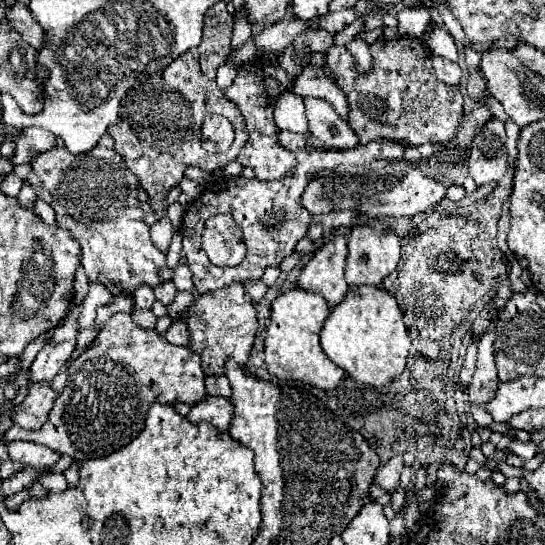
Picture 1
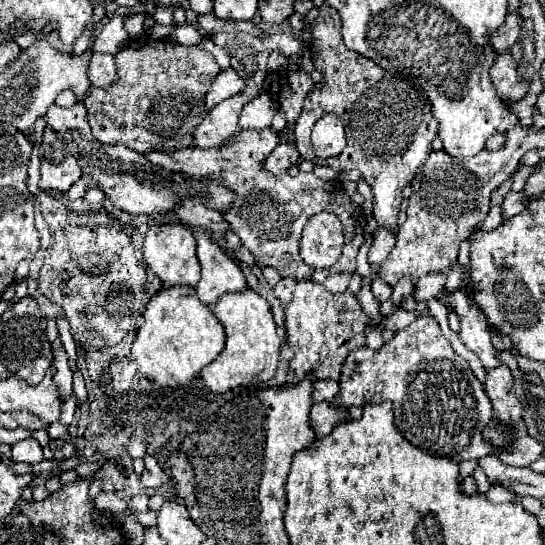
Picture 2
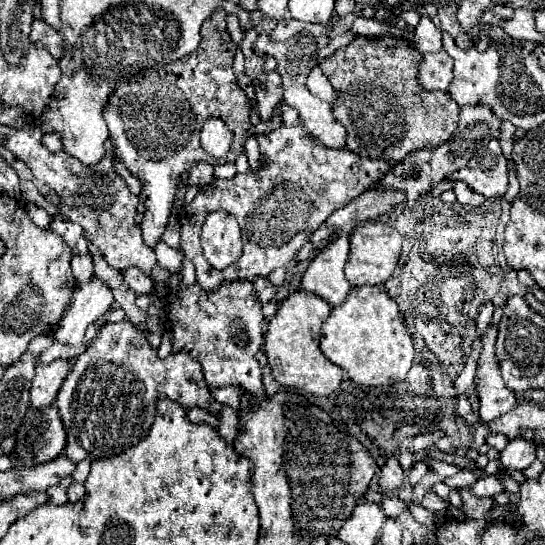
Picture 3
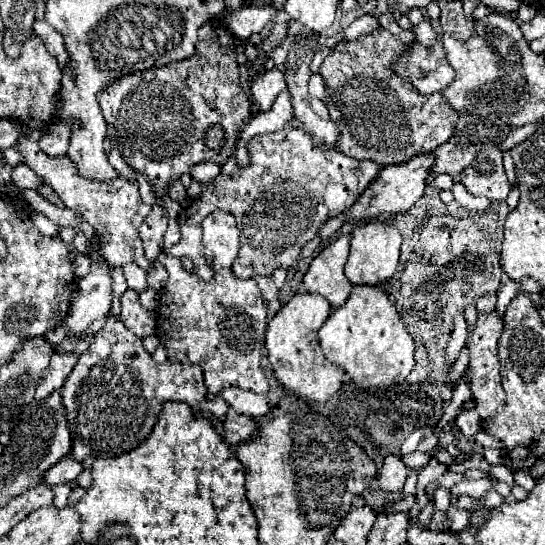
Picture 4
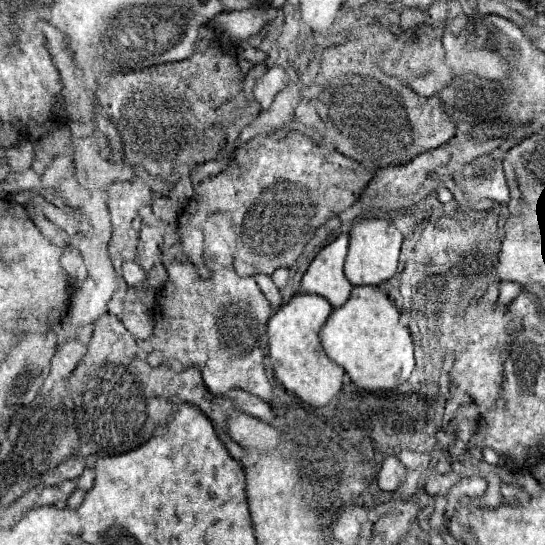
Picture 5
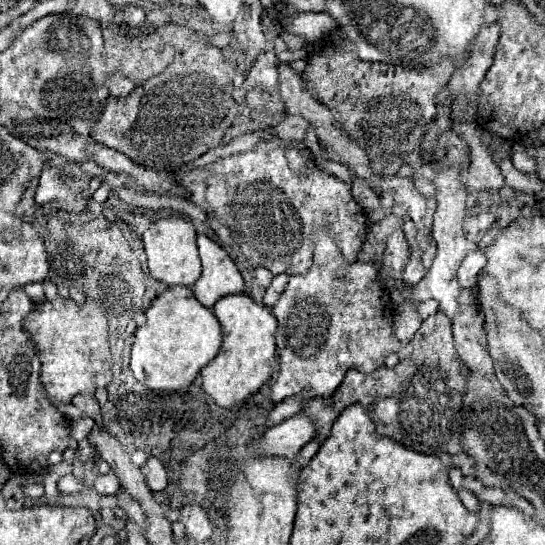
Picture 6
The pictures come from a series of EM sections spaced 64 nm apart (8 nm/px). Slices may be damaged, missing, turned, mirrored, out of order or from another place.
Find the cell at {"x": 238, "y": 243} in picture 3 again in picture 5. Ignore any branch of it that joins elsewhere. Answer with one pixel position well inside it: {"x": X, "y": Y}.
{"x": 219, "y": 323}

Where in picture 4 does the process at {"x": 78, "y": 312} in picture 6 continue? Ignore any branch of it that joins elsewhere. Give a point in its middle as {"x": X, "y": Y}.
{"x": 483, "y": 374}

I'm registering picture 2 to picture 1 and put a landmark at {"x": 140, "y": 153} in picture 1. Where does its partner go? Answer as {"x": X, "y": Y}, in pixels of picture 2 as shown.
{"x": 404, "y": 153}

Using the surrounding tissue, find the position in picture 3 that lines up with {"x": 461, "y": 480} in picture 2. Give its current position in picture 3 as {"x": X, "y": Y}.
{"x": 83, "y": 480}

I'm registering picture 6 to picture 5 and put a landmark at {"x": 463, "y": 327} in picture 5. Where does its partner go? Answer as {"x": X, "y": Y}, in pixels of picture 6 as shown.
{"x": 81, "y": 327}

